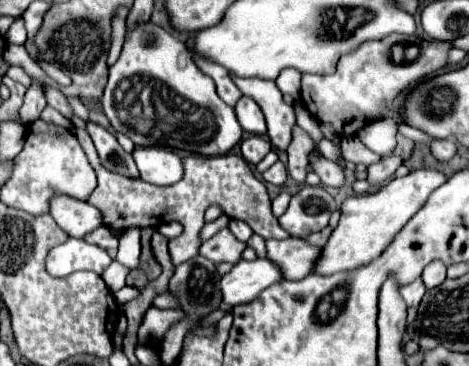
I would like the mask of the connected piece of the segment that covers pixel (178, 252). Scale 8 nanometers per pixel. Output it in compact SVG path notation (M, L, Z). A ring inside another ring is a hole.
M75 129L73 133L79 139L91 167L97 173L97 187L91 193L91 199L87 203L91 203L93 207L97 207L103 213L107 227L111 227L115 231L125 231L129 227L159 227L169 221L179 221L185 227L183 242L173 242L168 246L171 263L175 267L198 255L201 246L199 231L205 223L205 209L213 203L219 205L223 209L223 213L229 215L231 219L245 221L263 239L267 239L267 237L287 239L287 231L281 229L277 217L271 213L271 201L269 201L265 185L253 175L249 165L239 155L187 157L187 159L183 159L183 165L185 165L183 179L169 187L157 187L157 185L145 183L141 179L123 179L123 177L107 171L99 163L99 157L95 155L95 147L93 147L87 131Z

